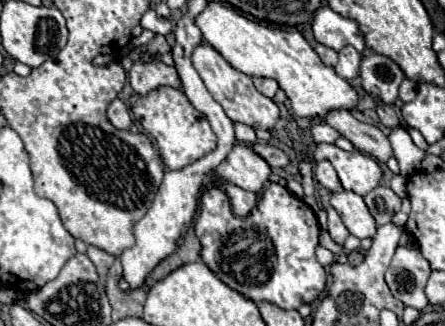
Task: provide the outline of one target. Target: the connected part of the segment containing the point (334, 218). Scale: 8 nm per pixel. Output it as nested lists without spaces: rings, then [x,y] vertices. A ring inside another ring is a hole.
[[[327,209],[327,215],[329,215],[329,227],[327,227],[327,231],[329,231],[329,235],[333,237],[333,241],[335,243],[345,243],[345,239],[349,237],[349,231],[347,231],[347,227],[343,225],[343,221],[341,221],[341,217],[337,215],[337,211],[335,209]]]

